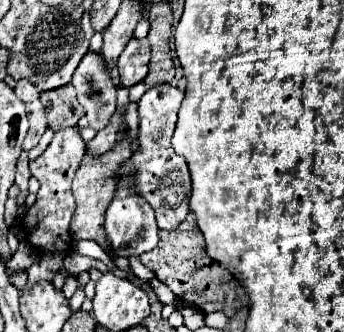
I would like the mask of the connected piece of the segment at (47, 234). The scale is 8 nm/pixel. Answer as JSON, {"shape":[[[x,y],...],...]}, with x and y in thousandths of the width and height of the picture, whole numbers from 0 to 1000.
{"shape":[[[198,383],[183,395],[166,395],[137,455],[90,491],[90,527],[119,551],[119,569],[108,581],[108,605],[96,623],[55,642],[67,696],[96,744],[131,762],[201,762],[206,750],[206,708],[201,687],[206,654],[218,639],[218,599],[209,581],[209,542],[227,509],[238,473],[250,458],[250,434],[238,422],[224,383]]]}

